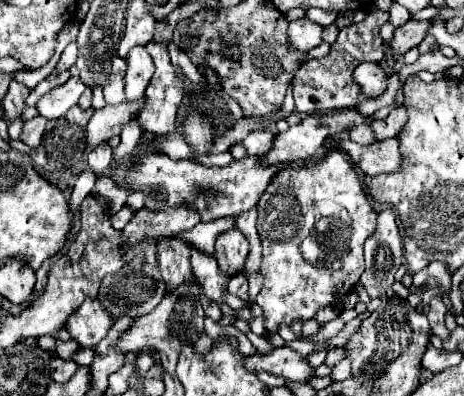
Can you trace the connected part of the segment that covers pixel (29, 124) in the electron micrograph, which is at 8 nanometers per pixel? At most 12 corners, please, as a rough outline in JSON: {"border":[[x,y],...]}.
{"border":[[46,118],[24,122],[20,140],[30,148],[42,142]]}

